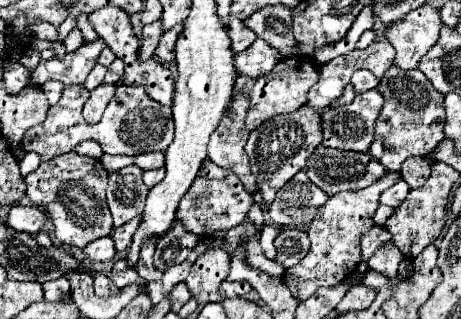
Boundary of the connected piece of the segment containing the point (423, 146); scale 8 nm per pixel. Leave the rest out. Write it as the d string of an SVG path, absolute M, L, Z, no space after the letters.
M390 67L376 89L384 97L384 105L376 119L374 137L384 141L384 155L380 161L388 171L396 173L408 157L426 157L444 139L444 95L432 87L420 69L404 71L400 67Z

